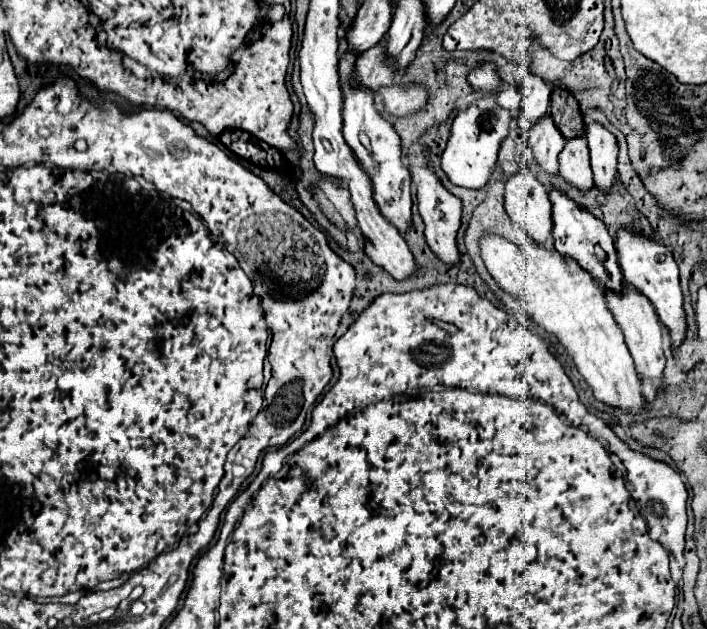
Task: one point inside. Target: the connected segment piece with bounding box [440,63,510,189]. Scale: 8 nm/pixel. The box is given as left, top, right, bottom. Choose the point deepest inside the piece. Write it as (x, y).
(469, 159)

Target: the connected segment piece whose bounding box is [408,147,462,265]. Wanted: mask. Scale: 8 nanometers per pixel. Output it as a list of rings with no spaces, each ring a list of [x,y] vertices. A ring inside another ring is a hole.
[[[416,147],[410,155],[410,173],[412,173],[412,181],[418,185],[418,209],[420,215],[426,223],[426,241],[430,245],[432,251],[436,251],[438,259],[442,259],[444,263],[456,265],[458,263],[458,249],[456,249],[456,231],[460,227],[460,215],[462,215],[462,201],[458,197],[454,197],[452,193],[448,193],[438,177],[434,175],[432,167],[428,165],[428,149],[420,149]]]

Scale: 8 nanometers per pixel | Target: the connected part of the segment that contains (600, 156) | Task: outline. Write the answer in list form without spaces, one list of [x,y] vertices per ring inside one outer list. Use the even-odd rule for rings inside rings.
[[[594,121],[586,125],[586,139],[588,139],[590,161],[594,171],[594,185],[606,195],[610,187],[616,183],[616,175],[618,175],[618,167],[616,167],[618,143],[612,133],[608,133],[602,125]]]

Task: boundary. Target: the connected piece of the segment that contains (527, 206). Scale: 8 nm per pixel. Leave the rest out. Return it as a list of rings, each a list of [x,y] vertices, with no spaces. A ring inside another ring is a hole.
[[[520,169],[506,181],[504,209],[540,247],[552,249],[552,203],[544,185],[528,171]]]

